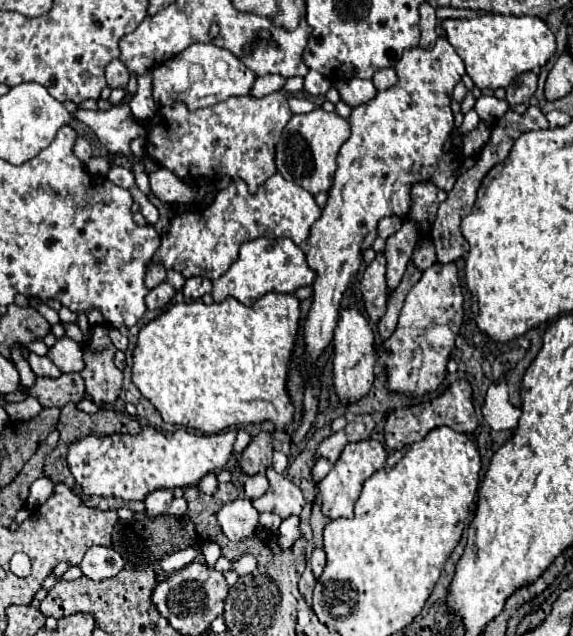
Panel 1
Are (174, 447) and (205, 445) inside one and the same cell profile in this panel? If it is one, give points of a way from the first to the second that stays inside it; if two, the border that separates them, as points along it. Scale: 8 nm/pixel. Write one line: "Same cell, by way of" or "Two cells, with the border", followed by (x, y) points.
Same cell, by way of (189, 448)

